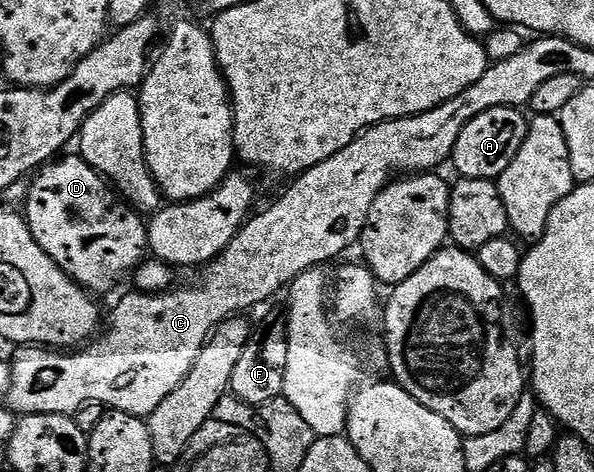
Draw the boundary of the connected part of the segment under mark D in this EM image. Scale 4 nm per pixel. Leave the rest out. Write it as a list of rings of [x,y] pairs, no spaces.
[[[66,154],[40,168],[28,184],[28,198],[23,204],[23,214],[29,224],[33,240],[53,258],[75,282],[86,291],[109,291],[116,283],[128,280],[146,258],[149,232],[144,218],[126,203],[107,182],[104,175],[76,154]]]

